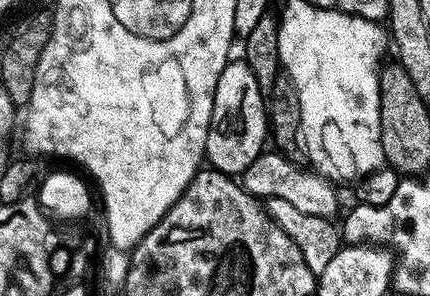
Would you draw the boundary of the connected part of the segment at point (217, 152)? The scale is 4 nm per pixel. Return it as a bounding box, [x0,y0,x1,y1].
[205,62,268,178]

